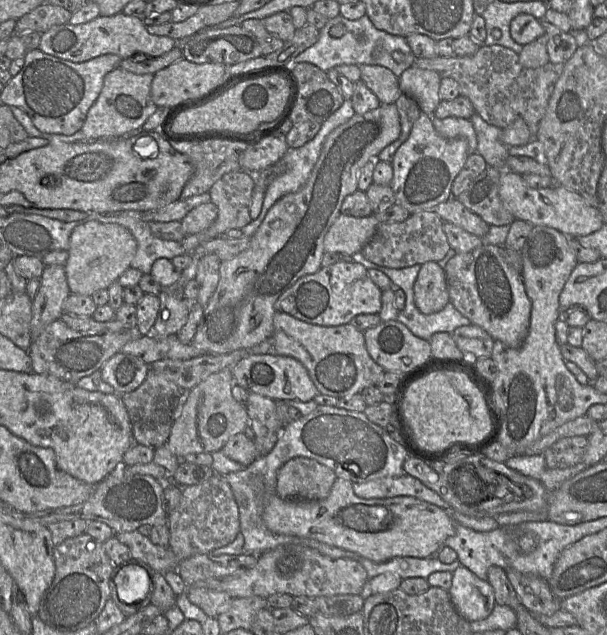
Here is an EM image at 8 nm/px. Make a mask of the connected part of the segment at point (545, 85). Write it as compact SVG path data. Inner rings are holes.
M481 44L471 56L415 58L413 66L435 71L441 78L454 79L460 94L467 97L475 112L491 125L504 129L516 118L523 118L533 138L536 138L554 86L564 69L564 64L552 62L535 69L526 68L520 63L519 54L499 44Z

